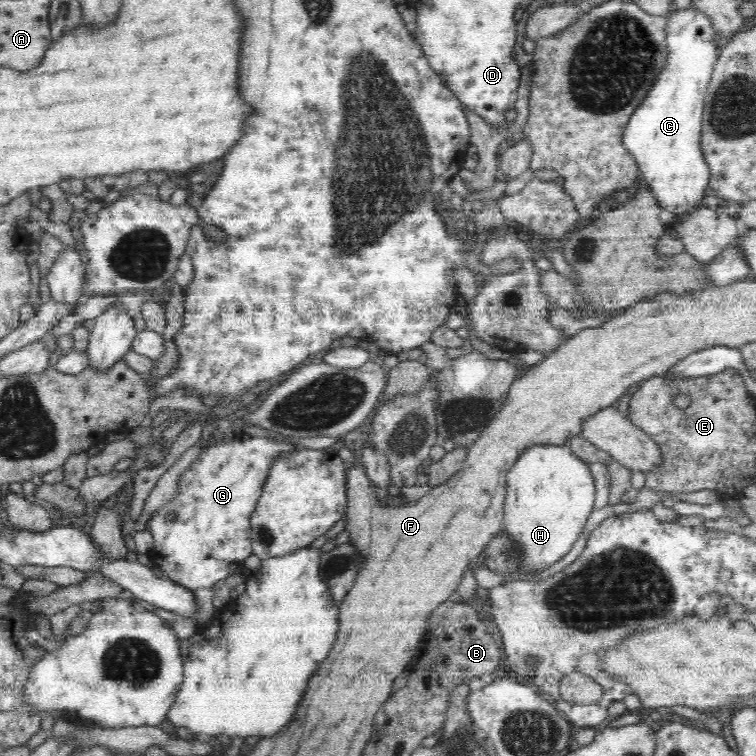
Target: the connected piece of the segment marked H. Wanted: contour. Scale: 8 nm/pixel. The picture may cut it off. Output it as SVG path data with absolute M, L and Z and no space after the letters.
M534 445L507 474L503 531L519 550L519 568L542 570L566 556L594 510L596 487L588 463L565 445Z

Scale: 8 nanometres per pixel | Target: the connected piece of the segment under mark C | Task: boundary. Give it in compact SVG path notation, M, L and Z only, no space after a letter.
M692 4L686 9L677 9L669 13L668 26L666 26L669 58L662 78L658 78L654 90L644 98L642 106L633 112L624 130L622 143L634 161L638 164L640 176L643 178L651 191L656 194L656 200L660 208L666 208L672 214L696 213L700 208L700 200L704 198L704 190L710 184L710 168L706 163L705 152L701 148L701 136L703 127L704 94L708 82L710 82L712 70L723 41L716 40L714 25L702 12Z

